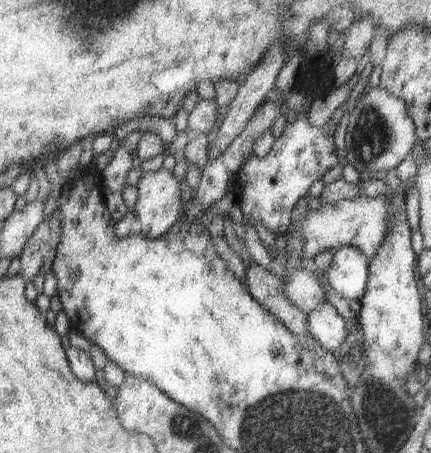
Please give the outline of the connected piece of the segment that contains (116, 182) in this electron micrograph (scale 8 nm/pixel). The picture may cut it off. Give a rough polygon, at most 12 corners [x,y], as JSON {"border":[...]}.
{"border":[[121,142],[101,171],[100,186],[116,222],[131,212],[123,199],[136,154]]}

